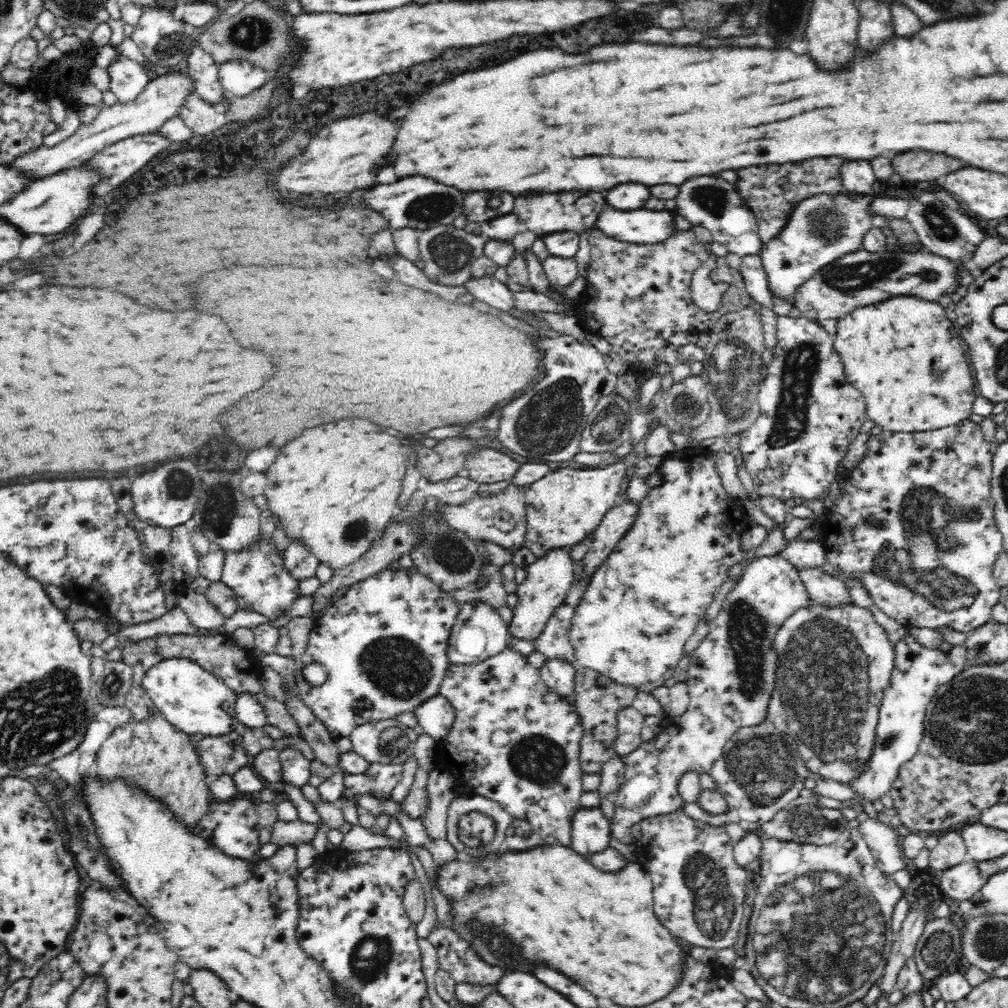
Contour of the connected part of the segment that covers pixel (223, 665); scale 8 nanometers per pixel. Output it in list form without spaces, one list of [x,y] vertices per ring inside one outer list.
[[[186,634],[158,635],[149,637],[145,640],[130,641],[127,638],[119,638],[117,648],[120,650],[122,663],[132,667],[133,679],[132,686],[126,696],[125,707],[130,709],[132,718],[138,722],[146,720],[155,708],[152,700],[146,695],[143,688],[144,676],[155,664],[166,659],[184,658],[200,665],[204,670],[210,672],[215,678],[222,680],[228,688],[232,689],[236,696],[242,693],[248,693],[256,697],[256,701],[264,707],[268,725],[274,725],[288,732],[291,736],[300,737],[300,730],[284,703],[273,696],[270,696],[265,690],[260,677],[263,671],[261,664],[256,656],[249,650],[242,649],[236,645],[234,638],[230,634],[220,634],[218,636],[190,636]]]

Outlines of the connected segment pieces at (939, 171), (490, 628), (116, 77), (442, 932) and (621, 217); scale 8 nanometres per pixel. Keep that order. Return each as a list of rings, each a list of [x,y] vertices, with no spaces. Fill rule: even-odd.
[[[908,150],[898,154],[894,160],[894,170],[904,182],[916,184],[920,181],[930,181],[946,176],[964,168],[964,162],[946,154],[936,152],[922,152],[922,150]]]
[[[463,603],[452,628],[447,649],[448,662],[450,665],[478,664],[504,652],[510,647],[510,641],[507,624],[502,621],[496,609],[484,603]]]
[[[123,55],[107,69],[110,75],[109,90],[116,95],[118,103],[126,104],[136,100],[149,81],[146,71]]]
[[[452,919],[431,930],[428,942],[436,947],[439,968],[450,974],[456,983],[486,985],[497,983],[504,971],[491,964],[484,963],[468,942],[460,939],[452,931]]]
[[[610,206],[597,220],[594,228],[604,232],[606,236],[634,244],[664,242],[675,230],[672,214],[666,210],[652,212],[645,208],[624,212]]]

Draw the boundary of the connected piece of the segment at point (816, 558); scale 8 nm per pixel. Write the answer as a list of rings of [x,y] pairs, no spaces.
[[[796,537],[780,554],[797,570],[818,568],[824,564],[825,550],[819,540],[804,540]]]

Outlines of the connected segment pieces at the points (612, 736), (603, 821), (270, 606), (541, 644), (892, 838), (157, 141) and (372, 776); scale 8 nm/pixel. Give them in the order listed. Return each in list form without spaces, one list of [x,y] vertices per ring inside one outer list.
[[[582,667],[575,676],[574,708],[580,717],[582,726],[582,738],[580,742],[580,769],[584,774],[601,774],[604,763],[615,758],[613,748],[618,731],[616,731],[616,714],[621,707],[632,707],[632,703],[638,695],[638,689],[633,685],[618,684],[599,675],[594,670]]]
[[[579,808],[574,815],[571,832],[571,849],[588,859],[609,846],[611,824],[601,808]]]
[[[258,538],[251,547],[240,552],[226,552],[221,581],[225,582],[237,596],[250,604],[253,612],[261,614],[272,623],[289,613],[298,594],[298,579],[294,579],[282,561],[282,553],[276,552],[273,541]]]
[[[565,602],[556,608],[540,638],[534,641],[537,651],[547,660],[562,660],[574,664],[576,656],[569,642],[575,608]]]
[[[867,817],[856,828],[864,837],[868,848],[872,851],[876,866],[882,872],[892,875],[898,870],[904,870],[906,864],[902,861],[903,851],[896,834],[899,828],[882,823],[874,817]]]
[[[158,133],[138,134],[110,144],[88,161],[91,168],[101,172],[103,182],[118,186],[134,172],[144,168],[154,156],[171,145],[165,136]]]
[[[370,763],[369,769],[359,775],[343,774],[343,783],[345,790],[343,796],[352,800],[356,794],[372,795],[372,792],[383,796],[390,797],[392,788],[400,782],[402,778],[402,765],[387,765],[382,763]]]

